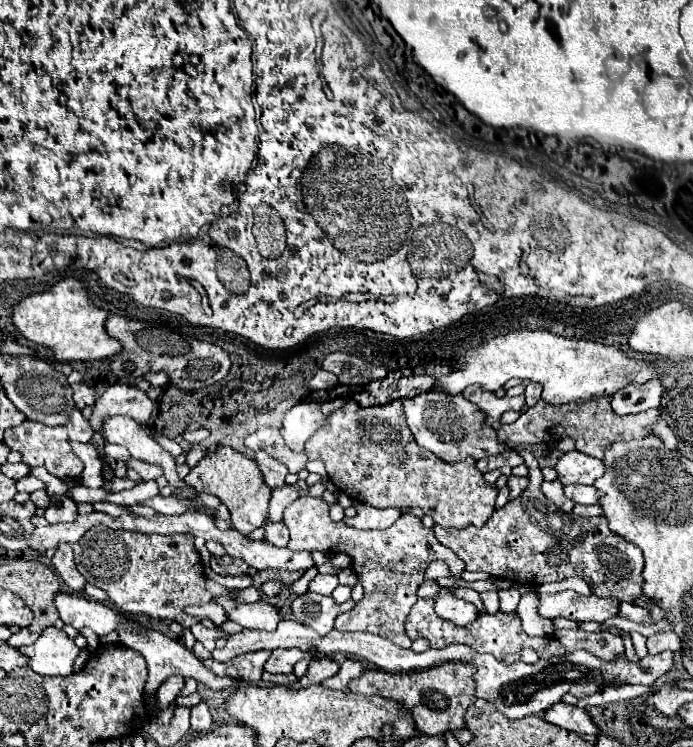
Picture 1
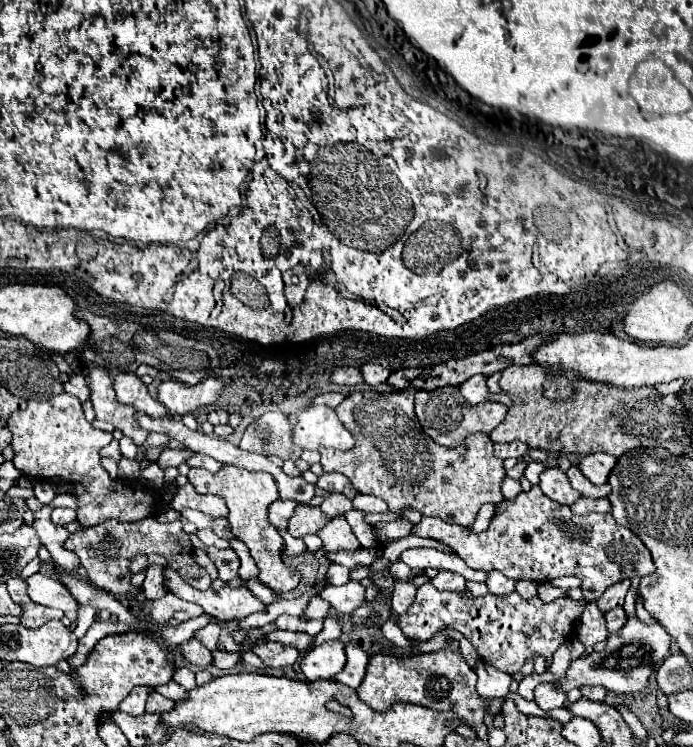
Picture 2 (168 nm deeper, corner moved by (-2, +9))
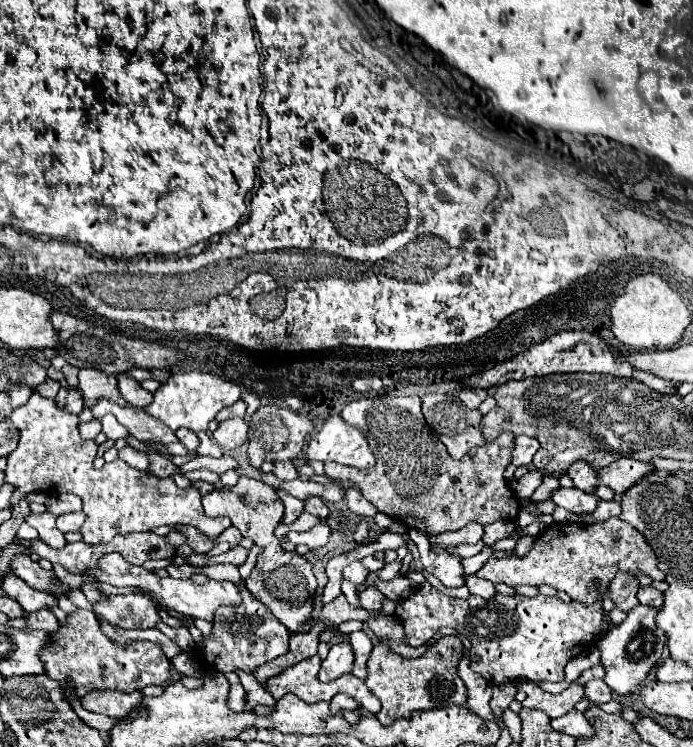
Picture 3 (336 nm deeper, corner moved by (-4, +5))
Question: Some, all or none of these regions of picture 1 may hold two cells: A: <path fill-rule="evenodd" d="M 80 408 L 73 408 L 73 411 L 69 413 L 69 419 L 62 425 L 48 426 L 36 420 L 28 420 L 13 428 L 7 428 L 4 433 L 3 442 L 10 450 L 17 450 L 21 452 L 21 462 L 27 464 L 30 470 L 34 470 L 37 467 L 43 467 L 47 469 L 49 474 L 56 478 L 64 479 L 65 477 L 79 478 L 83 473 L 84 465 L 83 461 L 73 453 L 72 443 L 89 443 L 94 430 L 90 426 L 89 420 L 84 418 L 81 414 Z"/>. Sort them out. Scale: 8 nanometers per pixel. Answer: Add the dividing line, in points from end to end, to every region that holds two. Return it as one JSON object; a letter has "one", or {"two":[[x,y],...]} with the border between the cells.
{"A":"one"}

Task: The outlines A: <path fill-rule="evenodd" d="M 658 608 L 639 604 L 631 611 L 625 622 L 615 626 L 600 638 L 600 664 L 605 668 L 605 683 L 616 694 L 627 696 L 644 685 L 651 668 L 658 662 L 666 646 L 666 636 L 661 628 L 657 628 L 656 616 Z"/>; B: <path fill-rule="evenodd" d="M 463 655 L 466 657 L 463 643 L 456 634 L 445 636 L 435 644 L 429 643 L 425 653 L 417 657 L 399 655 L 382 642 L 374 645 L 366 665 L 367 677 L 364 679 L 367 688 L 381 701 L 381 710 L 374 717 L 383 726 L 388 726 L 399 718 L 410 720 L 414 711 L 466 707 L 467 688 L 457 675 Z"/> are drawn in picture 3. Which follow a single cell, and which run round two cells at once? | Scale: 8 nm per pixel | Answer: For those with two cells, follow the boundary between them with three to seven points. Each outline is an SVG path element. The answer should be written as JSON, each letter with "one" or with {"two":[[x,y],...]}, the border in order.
{"A":"one","B":"one"}

